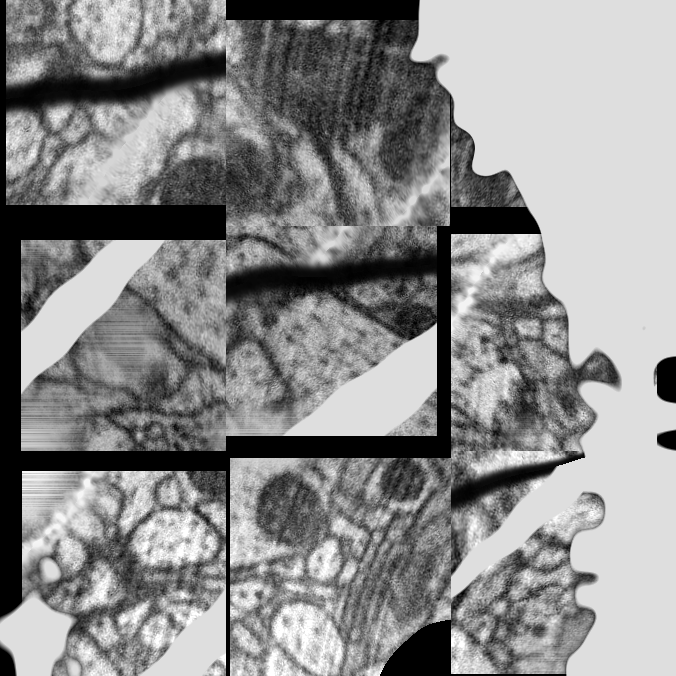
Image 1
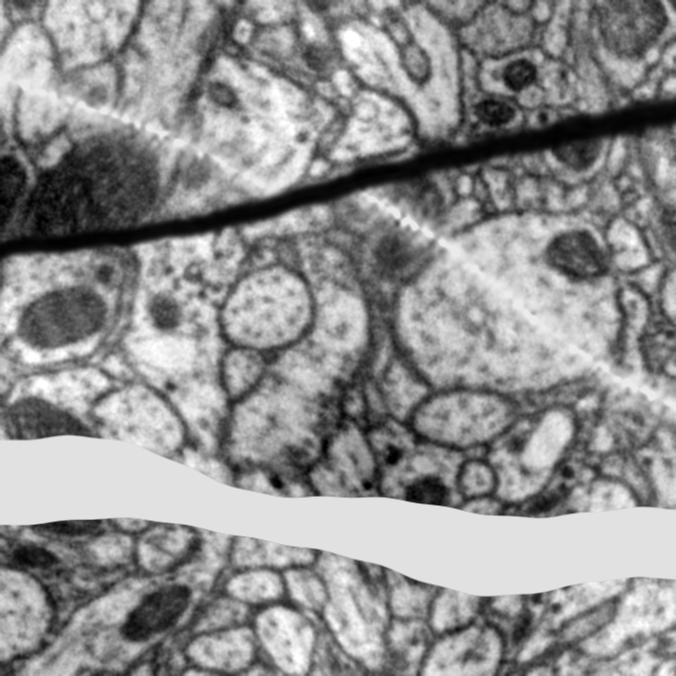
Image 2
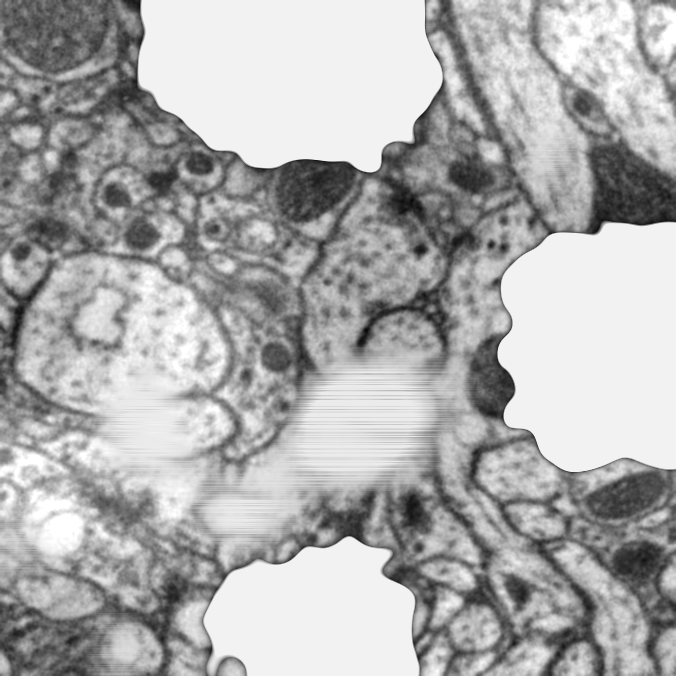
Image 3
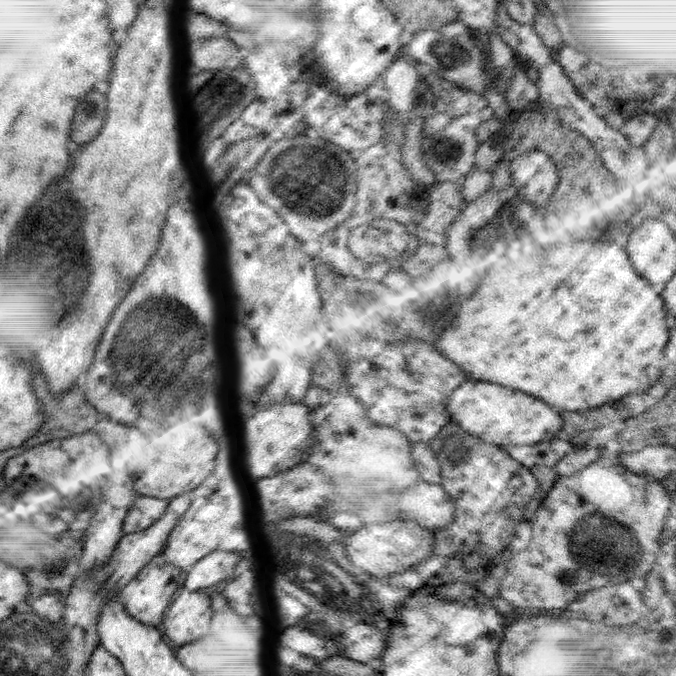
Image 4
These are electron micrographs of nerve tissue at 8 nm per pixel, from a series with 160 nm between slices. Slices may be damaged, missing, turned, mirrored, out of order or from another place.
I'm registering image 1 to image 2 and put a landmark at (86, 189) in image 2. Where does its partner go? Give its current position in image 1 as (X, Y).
(308, 46)

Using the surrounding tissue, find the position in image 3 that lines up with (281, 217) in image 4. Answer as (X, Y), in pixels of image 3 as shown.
(339, 206)

